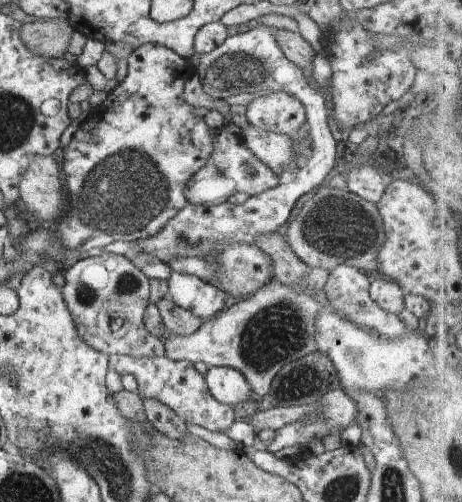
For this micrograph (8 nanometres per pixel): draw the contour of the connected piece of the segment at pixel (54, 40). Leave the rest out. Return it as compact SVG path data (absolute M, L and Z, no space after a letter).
M65 18L58 20L54 19L53 22L45 20L43 23L39 21L23 23L19 29L19 36L23 44L35 55L41 55L45 58L61 58L67 51L67 46L71 38L73 27L70 22Z

